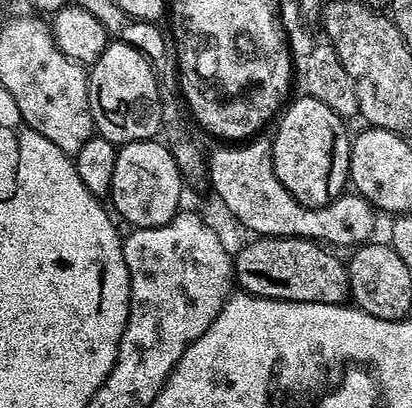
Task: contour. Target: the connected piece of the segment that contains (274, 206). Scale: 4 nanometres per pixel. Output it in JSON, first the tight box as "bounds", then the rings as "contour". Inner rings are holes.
{"bounds":[208,136,376,248],"contour":[[[262,136],[245,144],[222,144],[219,150],[209,151],[208,182],[214,185],[226,210],[254,236],[298,237],[317,240],[331,247],[357,248],[373,239],[376,211],[361,194],[343,193],[342,197],[326,206],[305,206],[280,184],[274,167],[274,152]]]}

